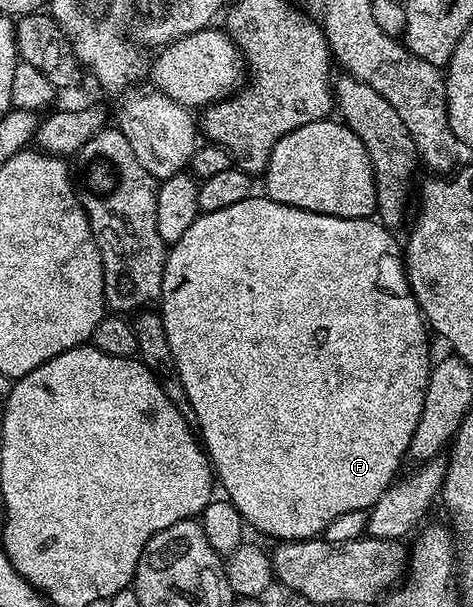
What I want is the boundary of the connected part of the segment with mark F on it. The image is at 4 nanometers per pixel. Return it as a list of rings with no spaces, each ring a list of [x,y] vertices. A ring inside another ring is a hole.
[[[252,196],[241,200],[241,204],[232,204],[229,208],[221,208],[221,212],[200,213],[198,220],[168,249],[167,263],[163,273],[163,293],[161,295],[161,313],[163,315],[163,327],[165,336],[169,336],[169,348],[173,348],[173,360],[177,364],[177,372],[181,376],[181,384],[185,384],[185,392],[188,394],[189,404],[195,413],[194,425],[197,427],[198,437],[201,445],[207,451],[208,459],[213,467],[214,477],[223,485],[226,497],[241,512],[244,523],[255,530],[260,530],[263,534],[268,534],[274,540],[285,542],[299,542],[302,538],[318,538],[322,535],[324,528],[341,512],[353,512],[354,510],[367,510],[372,507],[380,496],[387,490],[387,487],[396,481],[395,473],[399,470],[403,458],[408,457],[407,449],[413,440],[413,432],[417,432],[417,420],[421,420],[421,408],[425,404],[425,388],[431,375],[433,357],[431,350],[427,347],[427,334],[429,327],[423,317],[417,300],[411,294],[411,285],[407,282],[407,268],[404,262],[405,254],[401,249],[401,242],[394,238],[392,231],[384,226],[382,222],[374,217],[369,218],[342,218],[341,216],[329,216],[328,214],[318,214],[309,212],[301,208],[286,206],[280,202],[275,202],[266,196]]]

